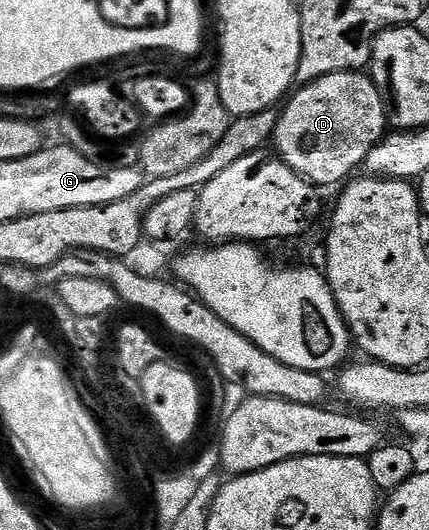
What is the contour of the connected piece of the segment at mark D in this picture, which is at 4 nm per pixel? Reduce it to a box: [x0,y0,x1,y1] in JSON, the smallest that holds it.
[274,70,389,188]

